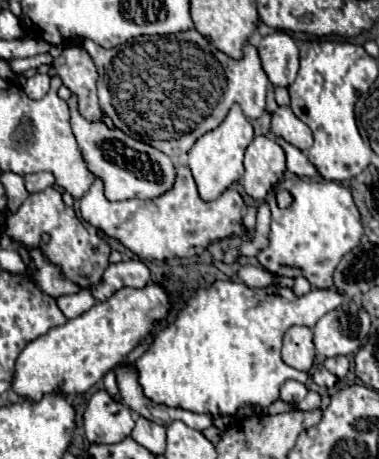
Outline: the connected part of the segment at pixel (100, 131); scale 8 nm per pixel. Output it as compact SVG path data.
M70 100L70 122L72 132L78 140L78 148L88 170L104 182L104 194L108 200L128 200L128 198L156 198L172 188L174 164L172 160L142 140L124 134L118 128L108 128L104 122L90 122L76 110L76 100Z

